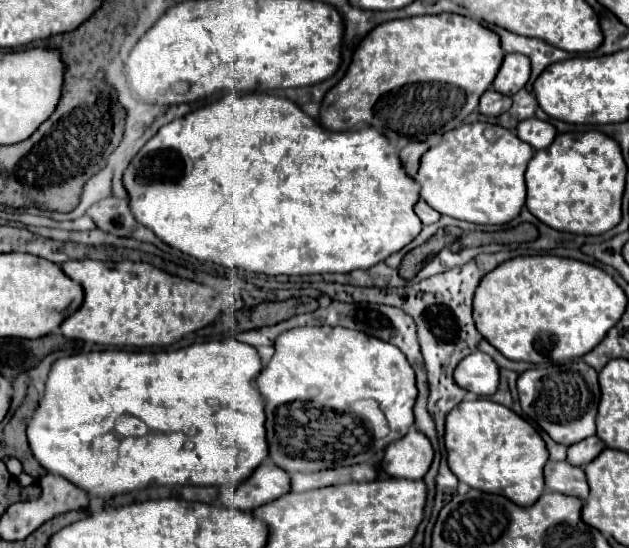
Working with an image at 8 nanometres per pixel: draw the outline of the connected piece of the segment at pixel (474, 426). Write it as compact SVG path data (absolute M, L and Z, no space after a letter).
M463 400L447 414L445 424L447 462L451 472L467 486L501 494L519 506L531 506L545 490L543 468L549 460L539 432L511 408L491 400Z

